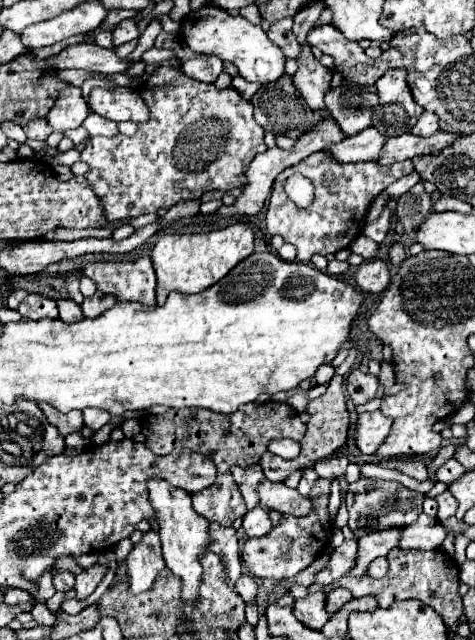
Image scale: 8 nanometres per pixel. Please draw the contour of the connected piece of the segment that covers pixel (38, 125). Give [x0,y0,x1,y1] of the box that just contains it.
[23,118,53,142]

